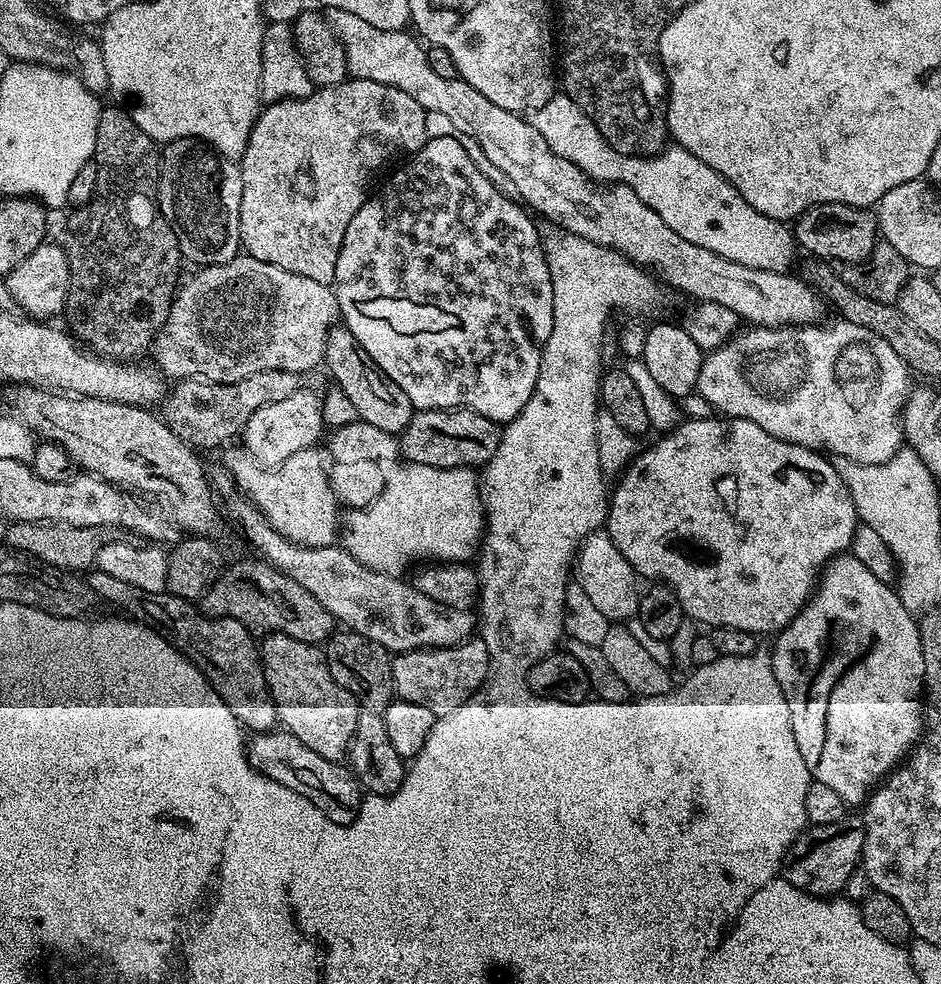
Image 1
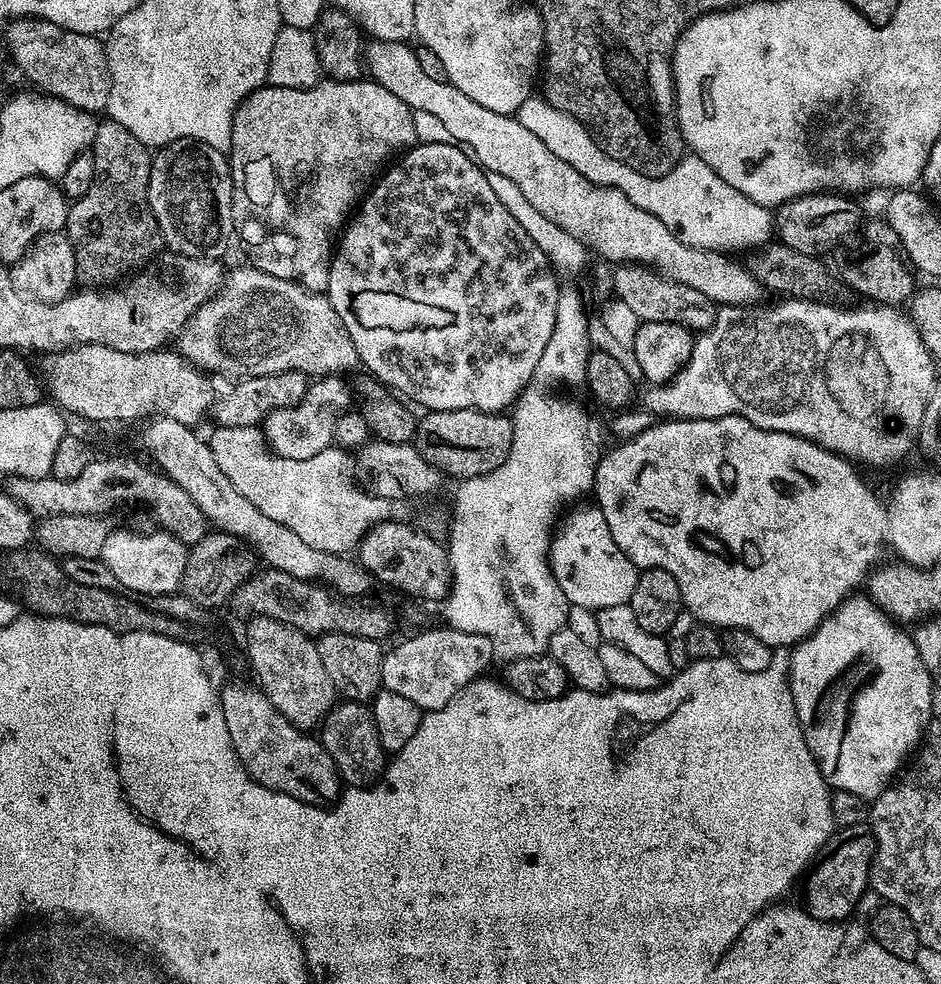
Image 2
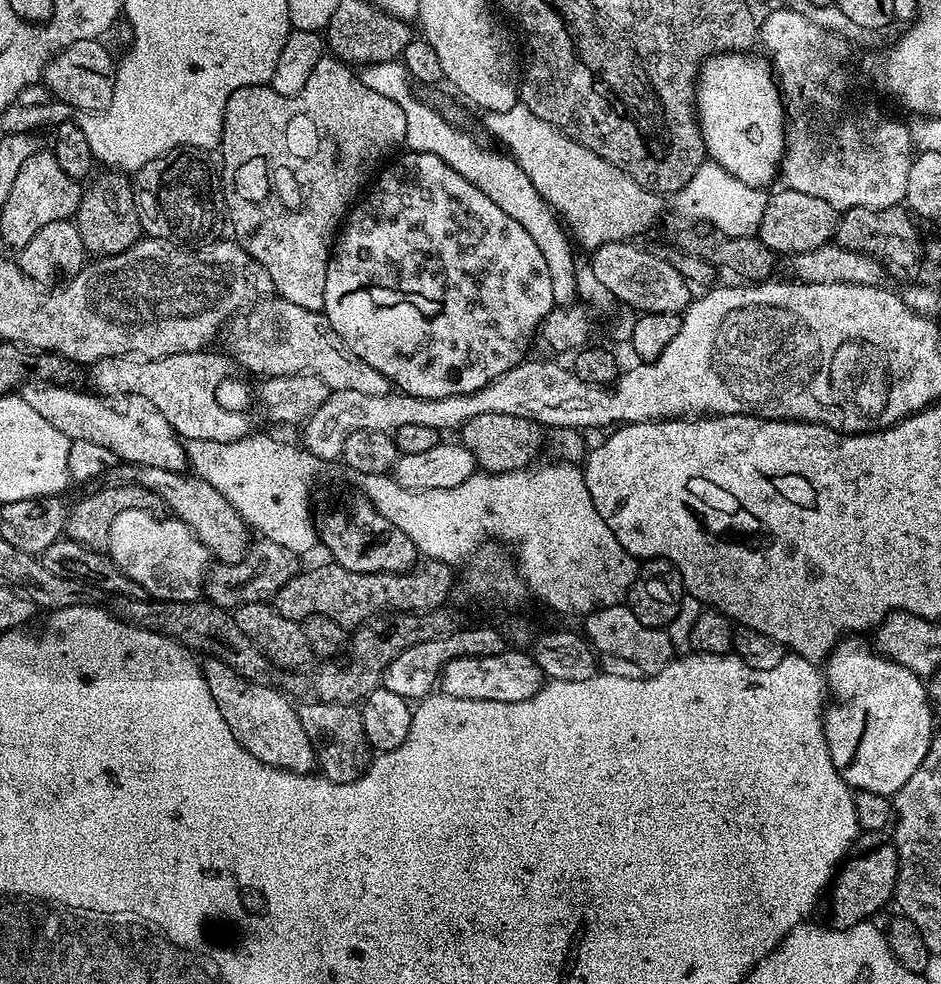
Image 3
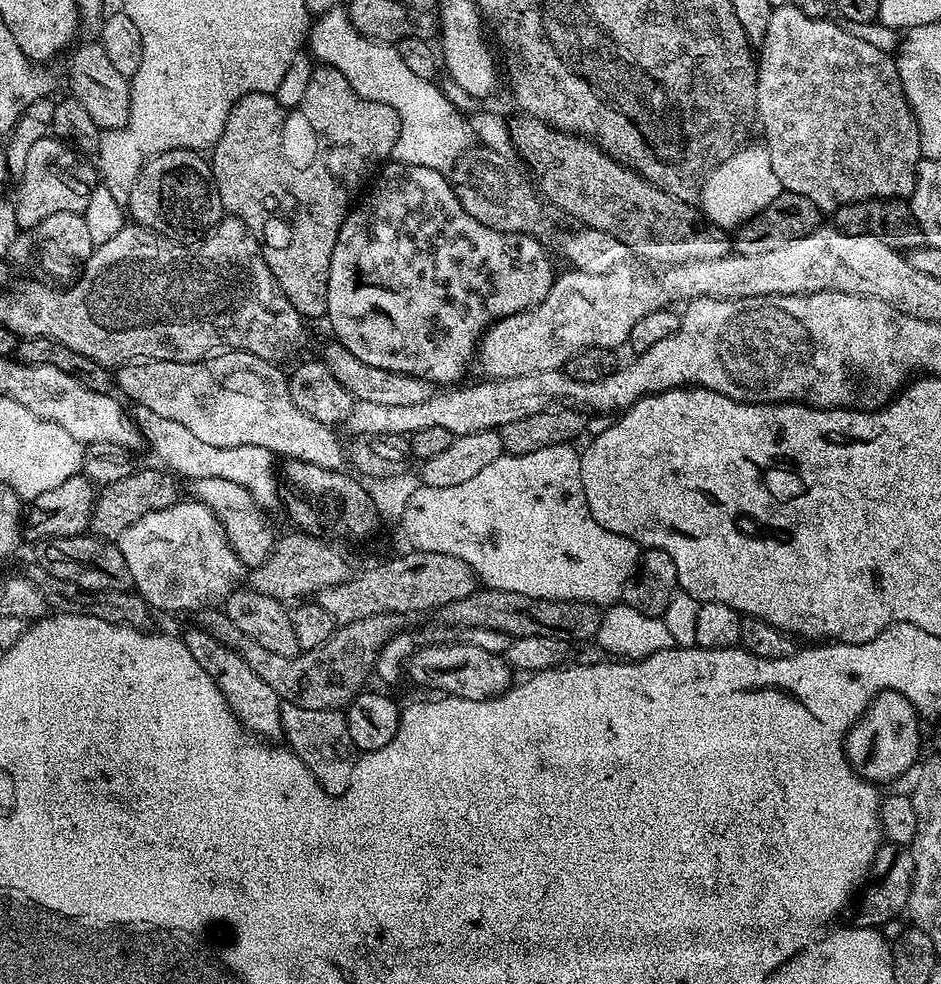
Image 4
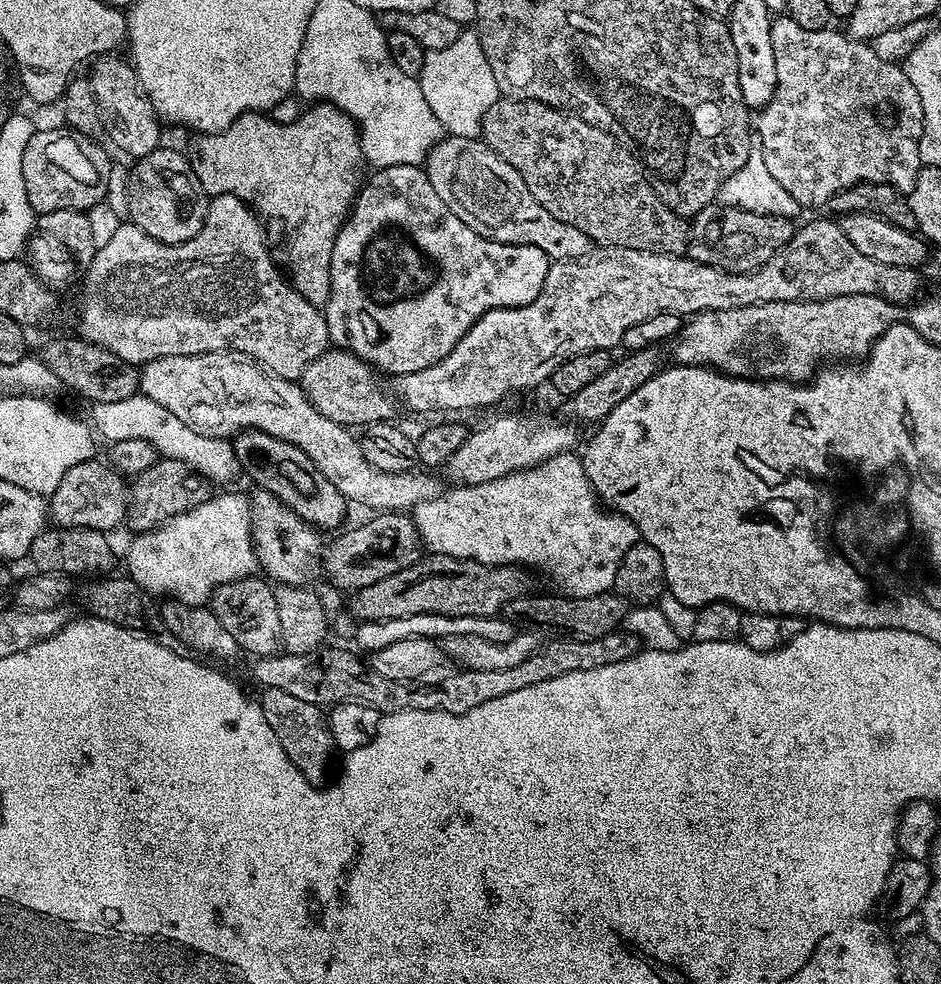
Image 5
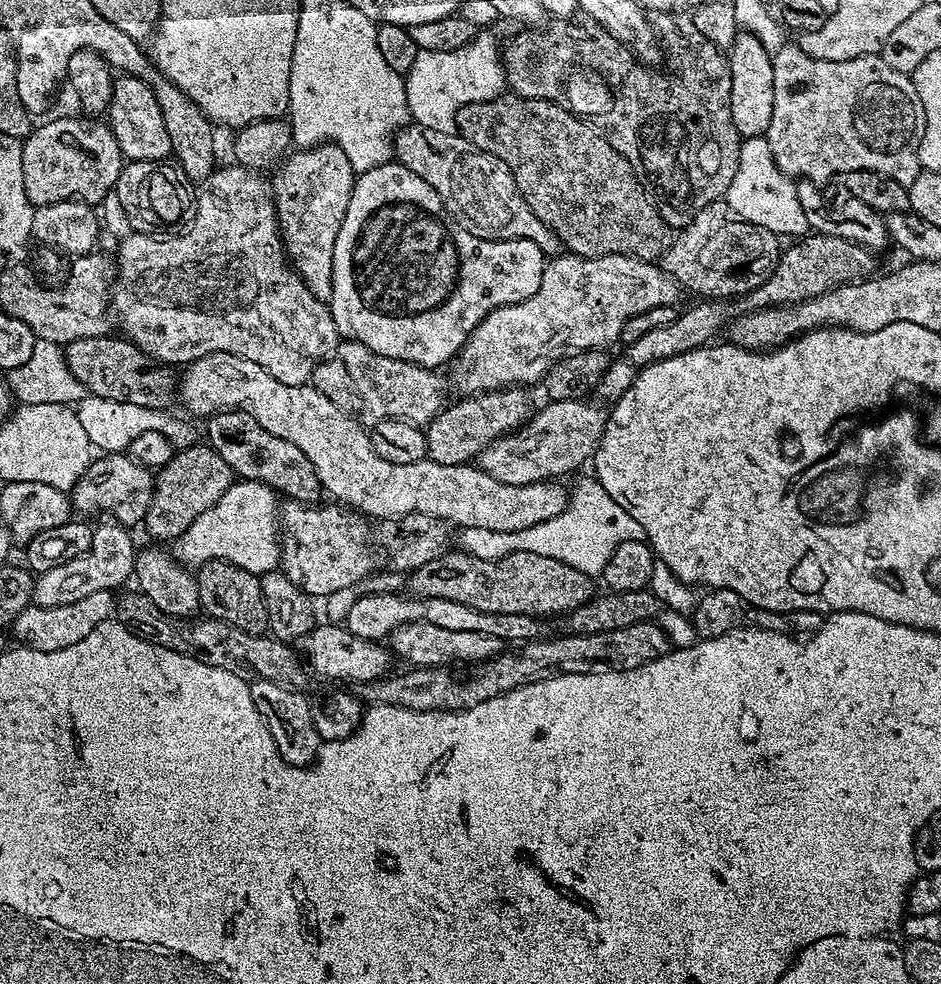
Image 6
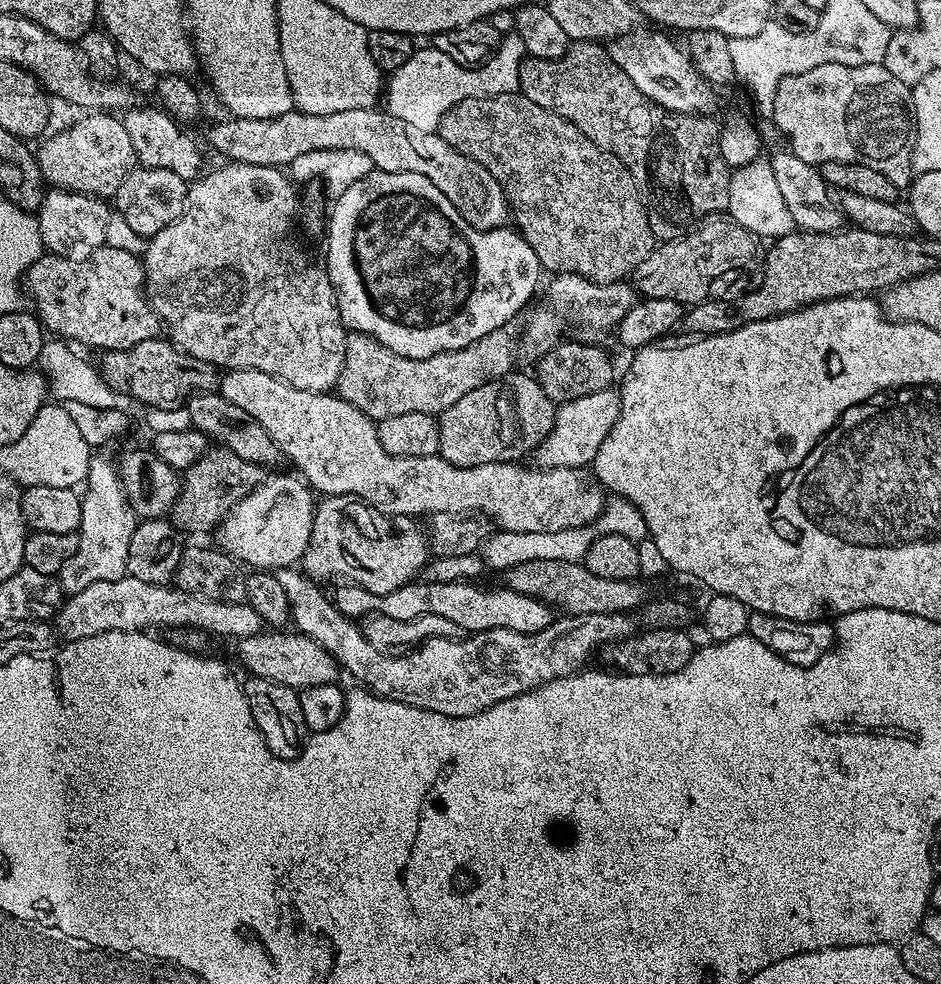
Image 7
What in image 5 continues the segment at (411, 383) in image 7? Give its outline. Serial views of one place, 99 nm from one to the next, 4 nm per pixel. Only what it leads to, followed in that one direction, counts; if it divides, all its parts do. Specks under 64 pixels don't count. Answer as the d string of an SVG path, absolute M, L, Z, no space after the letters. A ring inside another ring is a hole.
M332 346L318 358L314 358L310 366L306 366L298 383L318 414L326 414L326 418L330 418L332 422L356 430L361 426L391 421L396 408L398 409L397 401L385 385L384 388L380 385L379 378L381 379L371 364L358 358L353 352Z

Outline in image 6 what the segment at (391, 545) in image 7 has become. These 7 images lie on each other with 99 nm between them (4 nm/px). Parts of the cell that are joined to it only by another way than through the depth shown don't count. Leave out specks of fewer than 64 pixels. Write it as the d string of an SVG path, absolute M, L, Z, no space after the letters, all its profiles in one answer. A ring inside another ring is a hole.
M285 499L278 508L280 568L286 578L310 598L344 592L372 572L372 552L368 549L369 521L361 513L339 503L327 503L317 506L312 502Z

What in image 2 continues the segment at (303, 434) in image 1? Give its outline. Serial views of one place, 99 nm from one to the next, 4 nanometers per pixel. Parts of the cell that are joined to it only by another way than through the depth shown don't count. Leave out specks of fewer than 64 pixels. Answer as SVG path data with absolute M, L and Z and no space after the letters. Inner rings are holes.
M340 376L313 379L302 402L270 413L263 422L262 431L272 451L282 458L314 458L314 454L322 454L322 450L333 447L334 426L338 418L353 407L354 392L344 380L347 379Z

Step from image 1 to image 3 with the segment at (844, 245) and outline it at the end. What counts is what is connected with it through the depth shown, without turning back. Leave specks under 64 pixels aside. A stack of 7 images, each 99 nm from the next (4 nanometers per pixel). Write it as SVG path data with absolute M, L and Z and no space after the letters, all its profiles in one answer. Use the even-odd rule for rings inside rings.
M781 187L779 191L767 197L758 231L758 239L771 252L809 252L821 248L835 237L838 210L830 206L830 202L822 202L822 198L814 198L810 194L798 194L798 190L785 187Z

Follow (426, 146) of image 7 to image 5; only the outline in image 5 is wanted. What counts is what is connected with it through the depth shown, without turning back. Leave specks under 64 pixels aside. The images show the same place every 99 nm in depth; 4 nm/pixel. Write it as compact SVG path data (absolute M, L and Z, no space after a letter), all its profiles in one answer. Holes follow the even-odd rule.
M445 135L429 150L426 171L438 198L442 198L442 202L446 202L470 230L484 238L503 244L537 246L554 262L576 260L592 250L589 236L578 230L578 226L554 218L554 214L530 194L526 182L522 182L522 174L518 174L518 170L514 170L514 166L483 139Z

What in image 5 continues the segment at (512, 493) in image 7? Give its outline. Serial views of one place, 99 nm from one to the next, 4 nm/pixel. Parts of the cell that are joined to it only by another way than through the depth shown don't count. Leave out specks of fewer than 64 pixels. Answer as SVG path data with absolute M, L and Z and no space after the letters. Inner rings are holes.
M207 352L193 356L163 356L152 360L139 369L140 392L146 398L152 398L165 409L184 422L186 426L200 435L209 435L210 438L232 438L245 430L265 432L274 438L282 438L298 450L302 450L312 460L315 468L344 495L344 499L353 505L365 504L371 510L398 512L411 510L423 500L434 498L438 494L435 475L427 471L409 470L407 472L383 472L372 468L366 462L366 454L362 454L360 441L349 429L338 422L326 418L326 414L318 414L306 394L300 389L299 383L294 380L283 380L282 377L268 371L252 356L241 352Z

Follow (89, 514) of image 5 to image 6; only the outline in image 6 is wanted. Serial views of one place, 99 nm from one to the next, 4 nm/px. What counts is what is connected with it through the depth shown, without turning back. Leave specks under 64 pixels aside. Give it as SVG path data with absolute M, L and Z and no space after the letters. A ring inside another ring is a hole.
M123 451L100 454L93 459L89 468L78 478L76 485L70 489L70 503L77 513L105 512L108 515L105 517L114 518L115 523L123 524L125 528L132 530L135 529L135 524L143 525L144 515L150 510L153 483L153 473L143 468L138 462L131 460Z

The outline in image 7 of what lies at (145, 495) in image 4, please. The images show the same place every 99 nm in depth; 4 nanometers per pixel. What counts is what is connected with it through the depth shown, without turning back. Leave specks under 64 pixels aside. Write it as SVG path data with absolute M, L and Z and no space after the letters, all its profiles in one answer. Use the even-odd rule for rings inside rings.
M223 446L209 447L202 458L194 462L194 466L183 469L180 493L172 507L170 519L181 533L211 533L217 524L223 522L232 507L242 502L242 498L253 492L265 478L266 472L261 465L238 458L234 450Z

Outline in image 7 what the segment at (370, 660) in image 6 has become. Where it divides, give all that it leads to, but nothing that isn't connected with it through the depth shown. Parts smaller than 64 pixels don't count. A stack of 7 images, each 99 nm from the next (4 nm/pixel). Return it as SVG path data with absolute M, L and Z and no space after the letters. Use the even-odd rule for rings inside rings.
M261 630L252 636L239 637L237 644L240 645L236 652L240 655L241 666L248 671L246 673L295 690L321 688L323 684L335 685L336 675L341 675L342 669L334 657L314 638L305 636L303 632L288 631Z

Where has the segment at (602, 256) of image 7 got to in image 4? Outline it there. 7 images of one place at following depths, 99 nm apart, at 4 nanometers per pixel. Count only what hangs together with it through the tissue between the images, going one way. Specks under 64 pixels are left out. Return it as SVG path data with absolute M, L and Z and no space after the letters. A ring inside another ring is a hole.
M516 114L507 123L511 147L520 151L521 158L528 163L539 195L573 216L577 225L612 234L629 253L637 252L642 259L653 260L656 266L733 255L734 244L725 229L710 226L689 201L674 199L591 140L575 132L562 132L527 114Z

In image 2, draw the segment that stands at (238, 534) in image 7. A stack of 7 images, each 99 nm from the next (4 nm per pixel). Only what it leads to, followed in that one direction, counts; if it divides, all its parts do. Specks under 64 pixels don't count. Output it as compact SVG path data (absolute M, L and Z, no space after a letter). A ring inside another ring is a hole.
M117 527L102 546L99 560L110 566L110 571L114 573L114 578L118 578L125 593L140 598L170 596L183 585L189 545L174 538L174 534L163 530L155 531L131 532L128 528Z

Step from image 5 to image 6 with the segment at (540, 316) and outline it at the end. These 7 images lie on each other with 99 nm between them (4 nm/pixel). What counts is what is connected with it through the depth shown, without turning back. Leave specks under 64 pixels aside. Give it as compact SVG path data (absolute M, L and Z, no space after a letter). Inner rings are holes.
M571 254L553 255L551 259L545 263L544 273L542 274L542 282L540 289L534 294L530 294L530 298L526 298L517 304L507 304L501 308L496 308L482 323L468 336L467 342L462 345L459 352L456 353L451 361L452 368L452 384L460 391L461 397L479 396L484 392L497 392L500 388L514 388L517 386L529 386L535 382L543 381L545 374L550 370L550 366L554 366L564 356L570 356L574 352L585 352L591 348L601 350L607 349L607 344L616 344L622 334L622 326L626 326L626 322L630 322L630 318L634 318L634 314L646 314L646 310L654 310L654 306L672 306L677 302L676 299L682 295L682 289L659 263L650 260L639 260L633 256L574 256Z

